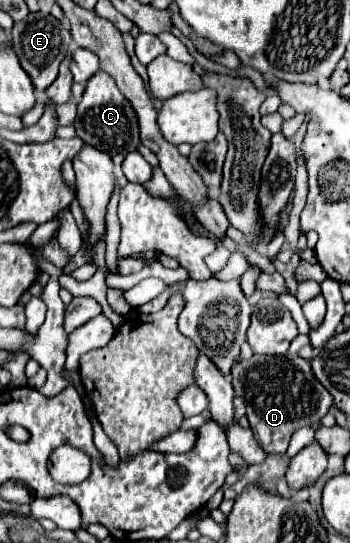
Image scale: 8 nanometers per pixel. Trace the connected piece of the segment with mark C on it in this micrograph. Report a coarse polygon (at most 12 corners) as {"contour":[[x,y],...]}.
{"contour":[[107,72],[89,78],[75,130],[111,156],[137,150],[137,116]]}

